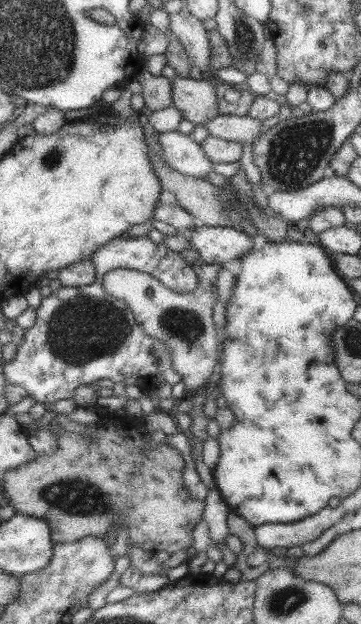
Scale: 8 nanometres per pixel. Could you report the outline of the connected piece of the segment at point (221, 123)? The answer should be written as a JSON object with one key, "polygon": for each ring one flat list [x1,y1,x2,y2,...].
{"polygon":[[218,115,202,124,209,136,253,145,265,132,264,124,249,116]]}

